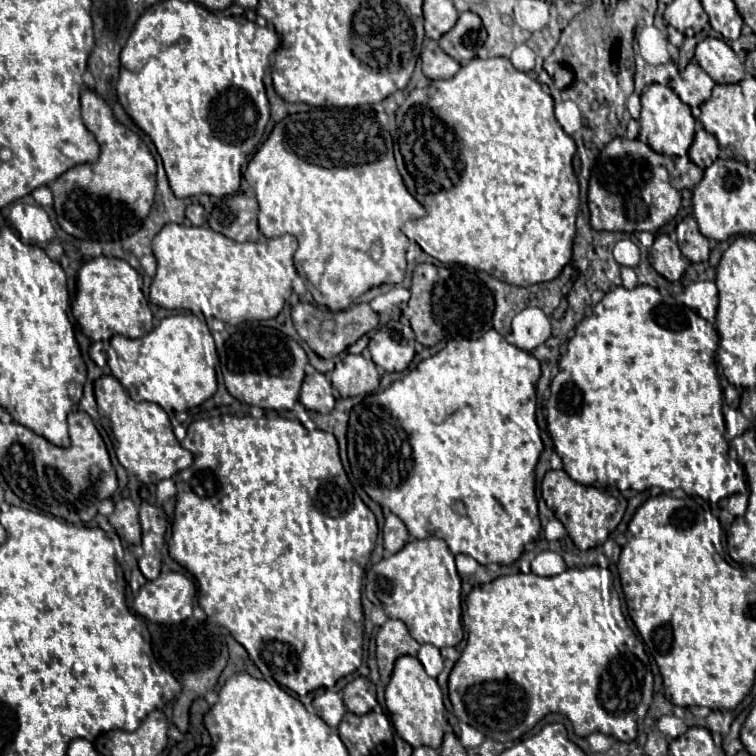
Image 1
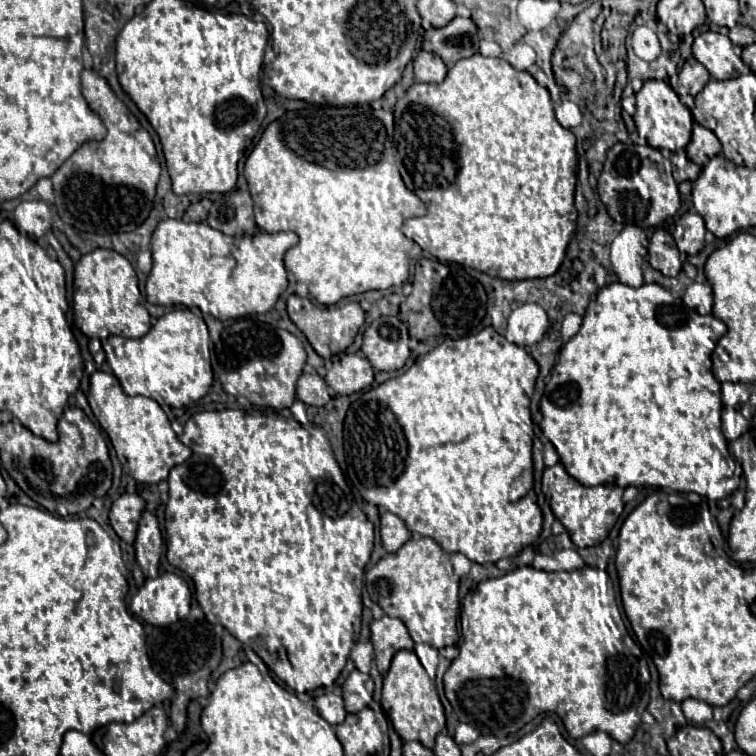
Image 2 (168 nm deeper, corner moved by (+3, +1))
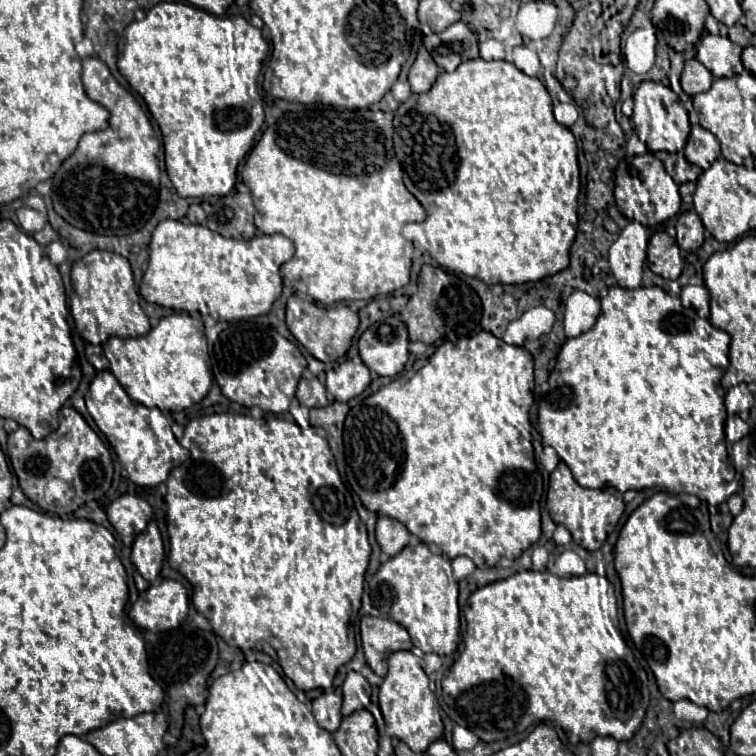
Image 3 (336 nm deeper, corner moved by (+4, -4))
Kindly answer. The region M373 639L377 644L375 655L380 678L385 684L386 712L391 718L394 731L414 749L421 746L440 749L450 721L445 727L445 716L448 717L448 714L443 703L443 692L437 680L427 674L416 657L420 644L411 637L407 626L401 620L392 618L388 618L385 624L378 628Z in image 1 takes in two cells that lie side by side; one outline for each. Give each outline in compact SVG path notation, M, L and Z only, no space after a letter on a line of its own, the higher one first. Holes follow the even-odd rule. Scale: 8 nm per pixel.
M388 618L374 633L373 639L377 644L376 662L383 684L390 681L394 664L400 656L417 656L420 650L420 644L411 637L407 626L397 619Z
M400 656L384 689L386 712L397 735L414 749L421 746L440 749L450 721L445 727L445 716L448 717L448 714L443 703L443 692L437 680L427 674L421 661L416 656Z

